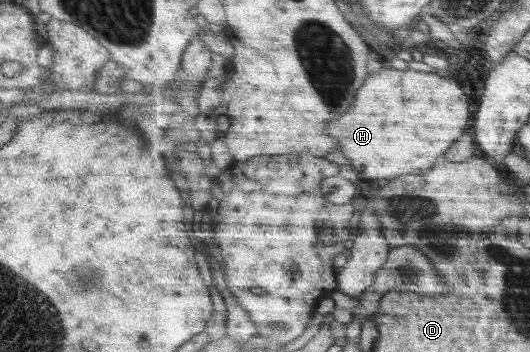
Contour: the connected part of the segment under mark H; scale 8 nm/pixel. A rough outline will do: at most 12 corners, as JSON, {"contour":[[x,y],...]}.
{"contour":[[384,67],[330,135],[363,183],[428,171],[470,121],[462,85]]}

